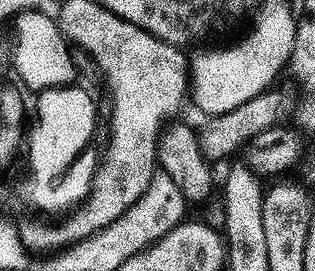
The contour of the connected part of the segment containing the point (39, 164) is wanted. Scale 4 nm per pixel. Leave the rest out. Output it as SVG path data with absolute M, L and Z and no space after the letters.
M79 86L65 88L54 88L43 91L37 98L38 118L28 136L26 151L28 150L28 172L20 184L20 196L30 206L50 214L52 218L61 217L64 213L77 209L76 198L78 194L54 194L56 183L58 183L67 170L76 162L89 147L93 145L93 138L98 128L98 106L91 94Z

